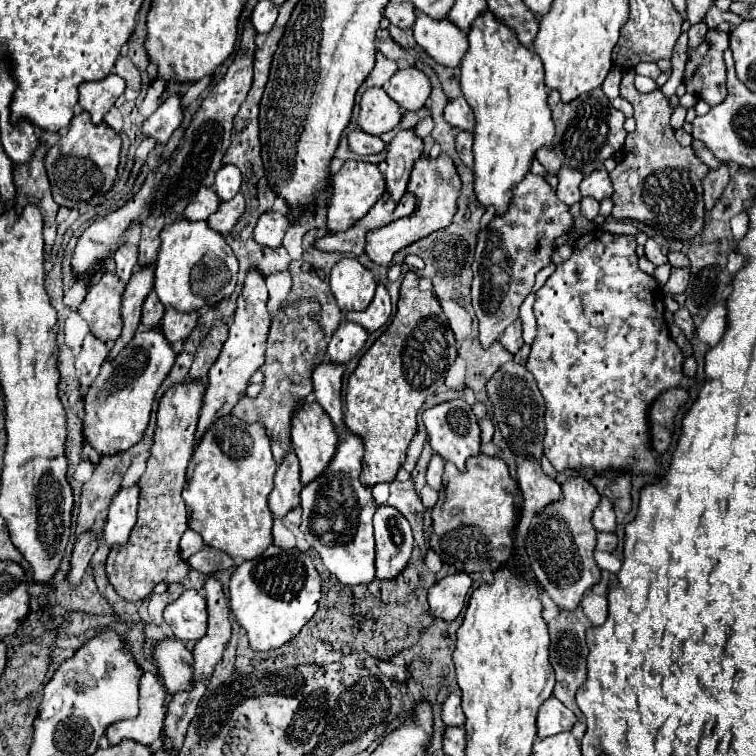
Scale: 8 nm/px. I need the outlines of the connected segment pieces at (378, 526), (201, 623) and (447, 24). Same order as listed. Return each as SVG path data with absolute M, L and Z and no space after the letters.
M379 506L375 516L375 566L377 578L395 578L409 562L413 548L413 532L409 522L393 506Z
M187 590L165 608L163 618L175 638L197 642L207 632L207 600L199 590Z
M421 14L413 26L413 34L417 44L443 66L459 66L467 52L467 34L447 18L429 20L429 16Z

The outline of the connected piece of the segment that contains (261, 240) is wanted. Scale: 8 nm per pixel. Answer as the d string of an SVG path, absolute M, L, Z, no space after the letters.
M265 212L253 232L253 238L257 244L267 248L279 248L281 240L289 228L289 218L281 212Z

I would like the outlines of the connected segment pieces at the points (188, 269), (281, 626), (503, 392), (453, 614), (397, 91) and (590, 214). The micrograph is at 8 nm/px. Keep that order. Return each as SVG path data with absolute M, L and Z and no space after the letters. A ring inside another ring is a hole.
M201 188L195 200L185 208L185 218L175 220L169 228L161 230L161 248L155 264L155 292L165 306L173 306L179 312L207 310L221 300L229 298L237 284L239 262L233 250L227 246L223 234L213 232L205 222L219 206L213 188ZM199 220L199 222L191 222Z
M269 546L261 556L245 560L235 568L229 582L229 606L241 628L245 628L251 650L265 652L287 644L317 612L321 598L321 576L307 552Z
M507 362L501 366L487 384L487 396L491 402L491 418L501 430L505 442L519 460L533 458L541 464L543 458L543 438L545 438L545 402L537 388L533 374L521 362Z
M465 572L445 576L443 580L439 580L433 588L429 588L427 596L431 616L443 622L457 620L459 612L463 610L469 588L471 588L471 578Z
M411 66L393 74L387 92L401 106L401 110L419 110L429 98L431 84L421 70Z
M583 198L581 200L581 216L587 220L595 220L599 216L599 202L593 198Z

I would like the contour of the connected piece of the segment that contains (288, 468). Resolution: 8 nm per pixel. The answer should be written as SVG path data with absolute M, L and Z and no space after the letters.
M289 450L287 458L275 474L275 488L269 494L269 508L275 518L283 518L287 512L299 506L299 492L303 482L299 478L299 460Z

